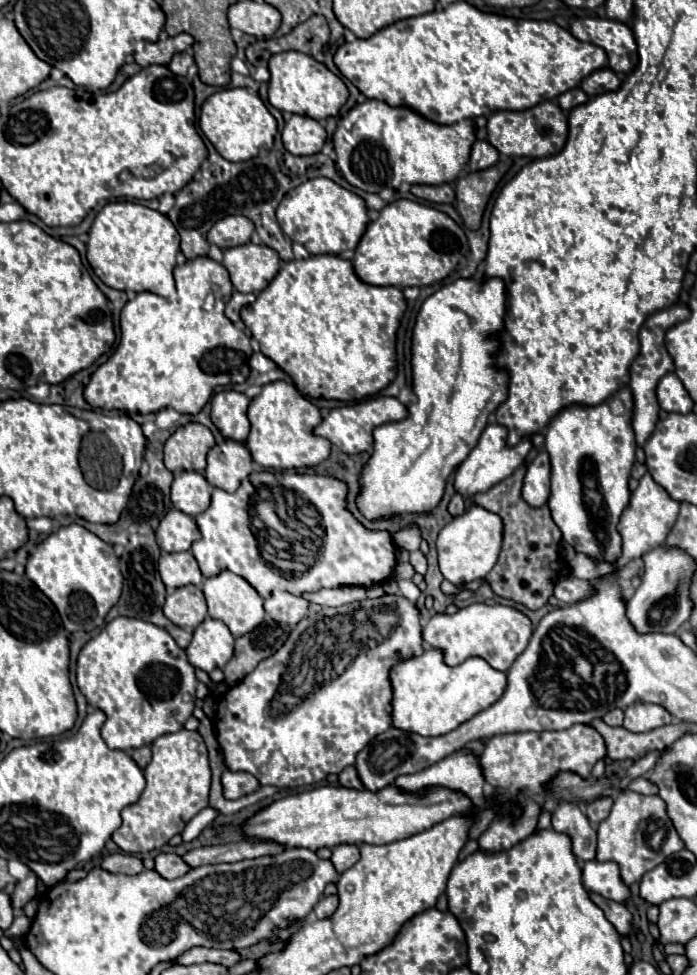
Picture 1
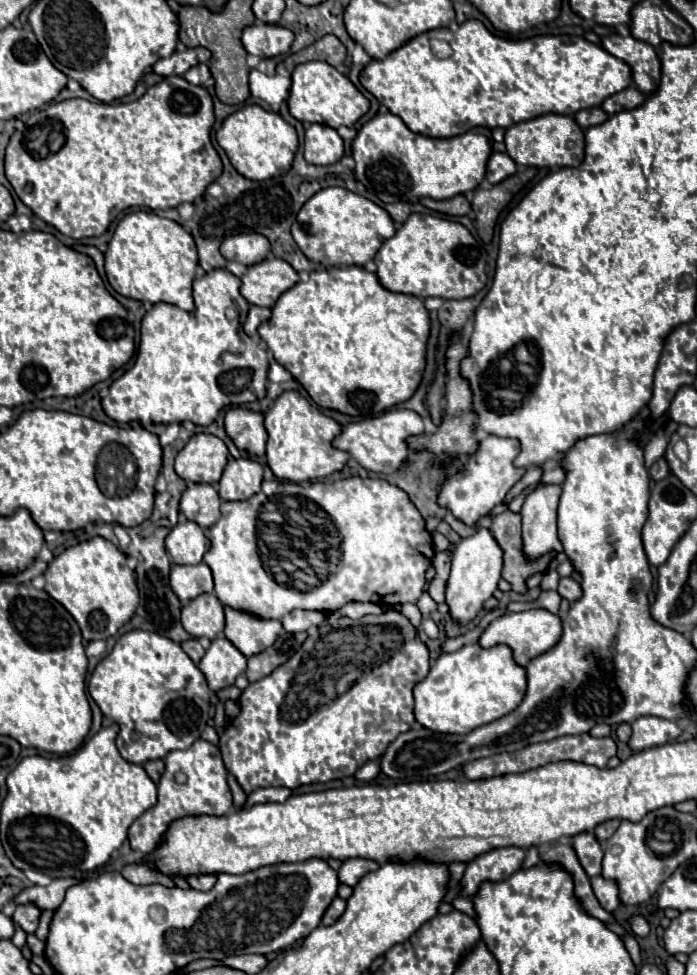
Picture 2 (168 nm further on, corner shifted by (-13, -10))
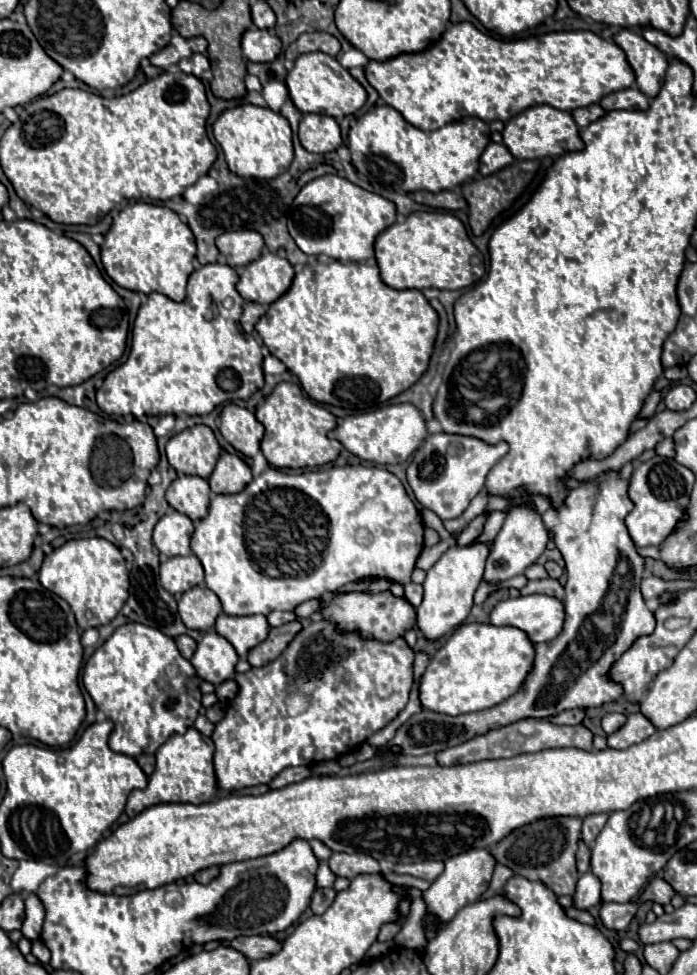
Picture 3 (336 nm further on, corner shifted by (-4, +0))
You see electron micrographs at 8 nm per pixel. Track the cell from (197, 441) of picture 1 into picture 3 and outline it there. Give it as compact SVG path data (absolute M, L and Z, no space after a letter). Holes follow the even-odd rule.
M209 426L187 428L167 442L167 460L183 474L209 478L219 454L221 446Z

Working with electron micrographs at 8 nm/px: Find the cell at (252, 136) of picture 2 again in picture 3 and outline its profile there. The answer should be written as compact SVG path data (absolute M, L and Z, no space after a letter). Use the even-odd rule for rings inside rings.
M243 104L233 110L225 110L213 124L213 134L225 154L229 170L243 178L277 178L277 174L283 174L293 160L289 122L269 108Z

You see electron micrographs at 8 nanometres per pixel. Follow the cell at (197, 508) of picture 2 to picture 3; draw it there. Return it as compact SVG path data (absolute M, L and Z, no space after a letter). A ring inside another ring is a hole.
M179 474L167 488L167 502L191 520L201 520L209 508L209 484L201 476Z

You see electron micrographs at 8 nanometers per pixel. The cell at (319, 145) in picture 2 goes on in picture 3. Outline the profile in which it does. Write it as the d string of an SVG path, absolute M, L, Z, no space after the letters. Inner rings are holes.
M305 114L299 122L299 140L309 152L333 152L341 146L341 128L331 116Z

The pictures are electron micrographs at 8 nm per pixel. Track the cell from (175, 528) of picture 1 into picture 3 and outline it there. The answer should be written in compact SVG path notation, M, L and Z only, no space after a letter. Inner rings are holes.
M169 510L153 530L153 544L165 556L189 556L189 540L193 536L193 522L177 510Z

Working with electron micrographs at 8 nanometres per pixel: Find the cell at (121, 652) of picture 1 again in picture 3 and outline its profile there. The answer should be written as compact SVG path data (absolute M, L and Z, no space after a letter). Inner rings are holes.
M129 622L125 626L119 626L109 640L95 650L95 654L87 660L85 668L83 668L83 686L85 690L91 694L93 702L97 704L97 708L109 718L113 720L115 728L109 736L109 748L113 752L121 752L127 756L139 756L139 754L155 754L157 748L173 734L185 734L201 708L201 690L199 690L199 678L195 674L195 668L191 666L189 660L185 660L177 646L175 640L161 634L161 630L145 626L145 624L137 624L137 622ZM175 664L177 666L177 676L169 678L167 676L167 666ZM171 684L173 690L165 692L163 686Z

